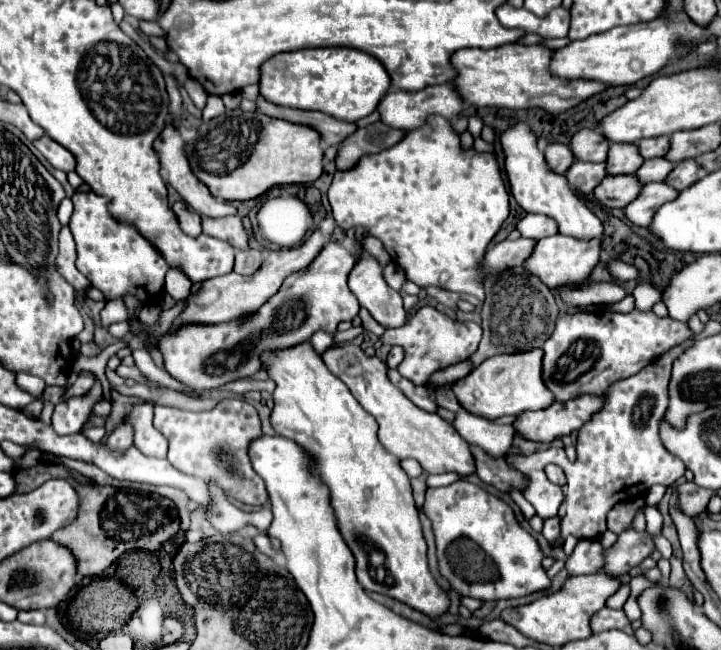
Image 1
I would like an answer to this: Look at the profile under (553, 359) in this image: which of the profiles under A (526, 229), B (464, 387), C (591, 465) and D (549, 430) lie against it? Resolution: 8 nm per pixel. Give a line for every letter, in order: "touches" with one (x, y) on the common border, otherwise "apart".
A: apart
B: touches (543, 379)
C: touches (645, 366)
D: touches (579, 395)

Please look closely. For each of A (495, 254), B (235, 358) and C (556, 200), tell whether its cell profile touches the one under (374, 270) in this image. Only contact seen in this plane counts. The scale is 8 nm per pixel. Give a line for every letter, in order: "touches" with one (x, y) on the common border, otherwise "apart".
A: apart
B: touches (350, 288)
C: apart

